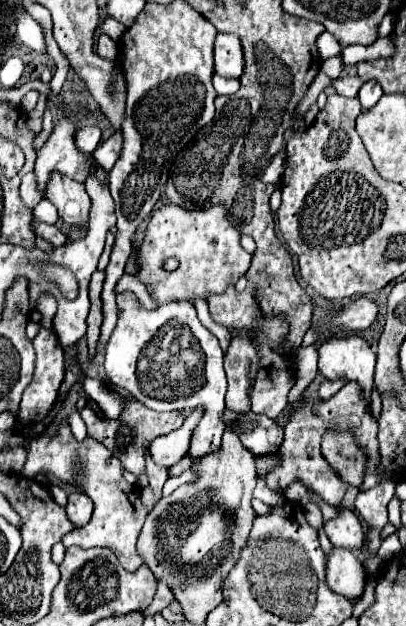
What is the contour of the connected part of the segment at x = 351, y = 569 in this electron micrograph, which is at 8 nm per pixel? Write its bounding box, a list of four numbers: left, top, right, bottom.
[326,548,364,600]

